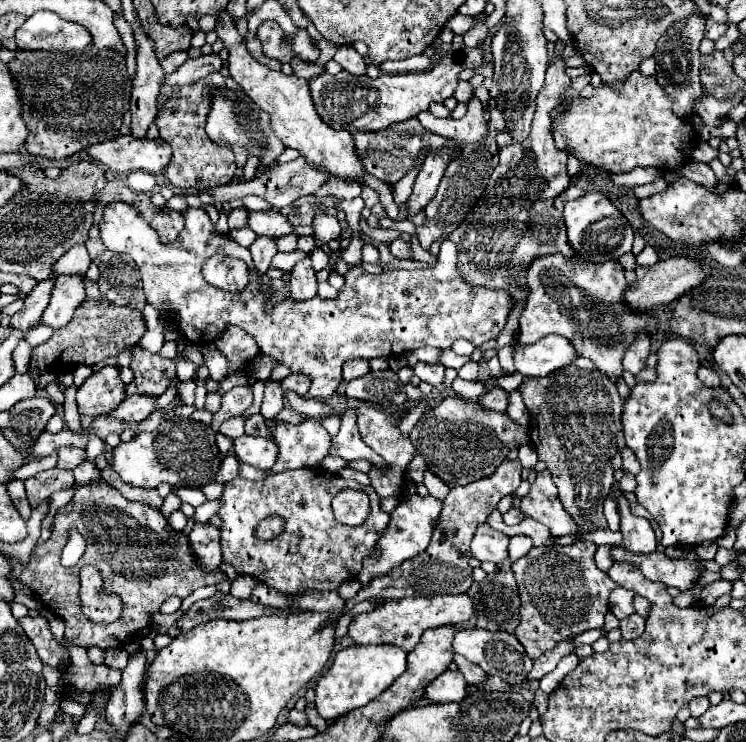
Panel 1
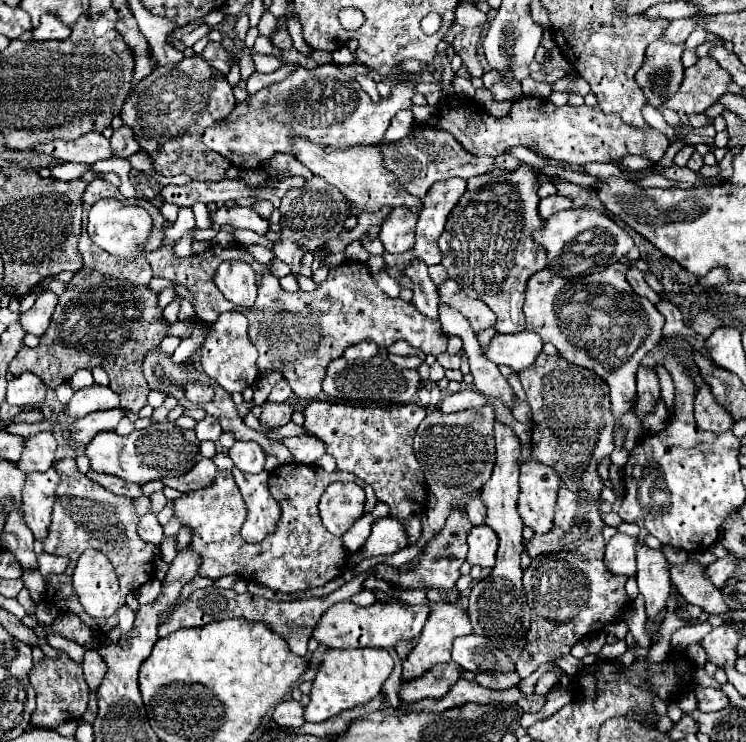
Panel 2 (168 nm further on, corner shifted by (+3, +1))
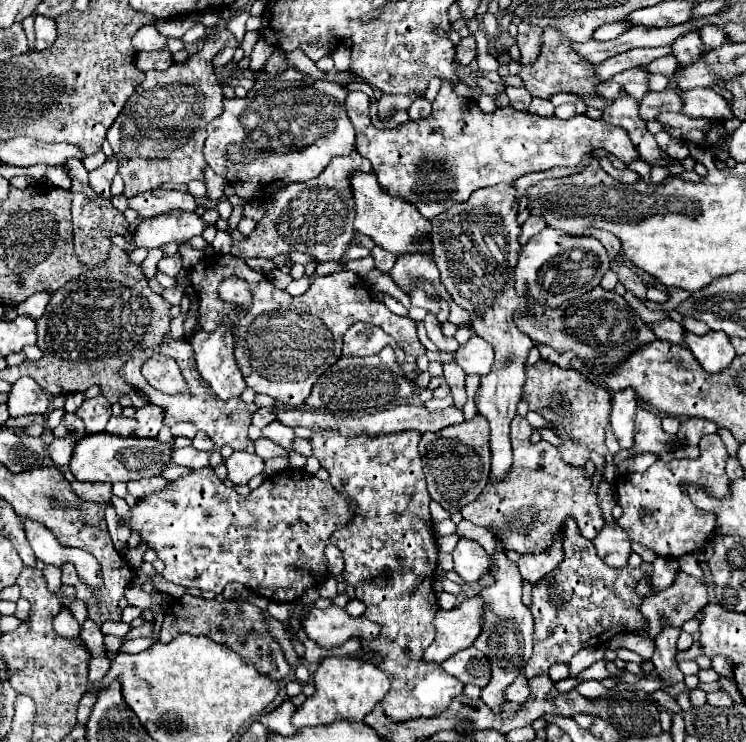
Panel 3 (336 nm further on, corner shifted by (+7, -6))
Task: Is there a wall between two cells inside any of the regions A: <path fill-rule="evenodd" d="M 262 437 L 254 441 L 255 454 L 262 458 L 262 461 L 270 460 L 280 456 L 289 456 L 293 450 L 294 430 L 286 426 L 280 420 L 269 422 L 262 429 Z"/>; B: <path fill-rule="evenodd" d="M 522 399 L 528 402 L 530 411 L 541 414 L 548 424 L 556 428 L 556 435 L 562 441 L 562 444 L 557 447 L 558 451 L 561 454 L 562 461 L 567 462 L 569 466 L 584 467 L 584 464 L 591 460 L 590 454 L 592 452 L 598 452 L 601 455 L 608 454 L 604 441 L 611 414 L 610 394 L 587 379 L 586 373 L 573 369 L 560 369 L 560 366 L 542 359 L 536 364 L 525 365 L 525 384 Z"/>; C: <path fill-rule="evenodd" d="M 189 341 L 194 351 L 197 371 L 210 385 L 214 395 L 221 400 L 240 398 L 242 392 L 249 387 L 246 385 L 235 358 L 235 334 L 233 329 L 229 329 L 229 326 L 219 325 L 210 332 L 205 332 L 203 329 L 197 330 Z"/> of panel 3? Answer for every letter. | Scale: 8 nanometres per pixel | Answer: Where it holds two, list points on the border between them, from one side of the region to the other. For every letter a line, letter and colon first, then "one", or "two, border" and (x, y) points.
A: two, border (262, 437), (272, 439), (289, 451)
B: one
C: one

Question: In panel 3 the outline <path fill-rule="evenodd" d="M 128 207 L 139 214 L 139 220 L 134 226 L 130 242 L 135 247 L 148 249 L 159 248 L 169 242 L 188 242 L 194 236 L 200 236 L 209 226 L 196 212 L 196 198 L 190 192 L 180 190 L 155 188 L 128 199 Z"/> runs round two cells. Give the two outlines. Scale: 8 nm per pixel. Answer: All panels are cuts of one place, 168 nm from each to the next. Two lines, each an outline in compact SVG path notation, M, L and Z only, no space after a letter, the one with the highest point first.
M162 187L134 196L127 203L139 214L139 220L155 218L173 210L194 212L197 209L196 198L190 192Z
M173 210L155 218L138 220L130 242L135 247L159 248L169 242L188 242L209 226L196 212Z

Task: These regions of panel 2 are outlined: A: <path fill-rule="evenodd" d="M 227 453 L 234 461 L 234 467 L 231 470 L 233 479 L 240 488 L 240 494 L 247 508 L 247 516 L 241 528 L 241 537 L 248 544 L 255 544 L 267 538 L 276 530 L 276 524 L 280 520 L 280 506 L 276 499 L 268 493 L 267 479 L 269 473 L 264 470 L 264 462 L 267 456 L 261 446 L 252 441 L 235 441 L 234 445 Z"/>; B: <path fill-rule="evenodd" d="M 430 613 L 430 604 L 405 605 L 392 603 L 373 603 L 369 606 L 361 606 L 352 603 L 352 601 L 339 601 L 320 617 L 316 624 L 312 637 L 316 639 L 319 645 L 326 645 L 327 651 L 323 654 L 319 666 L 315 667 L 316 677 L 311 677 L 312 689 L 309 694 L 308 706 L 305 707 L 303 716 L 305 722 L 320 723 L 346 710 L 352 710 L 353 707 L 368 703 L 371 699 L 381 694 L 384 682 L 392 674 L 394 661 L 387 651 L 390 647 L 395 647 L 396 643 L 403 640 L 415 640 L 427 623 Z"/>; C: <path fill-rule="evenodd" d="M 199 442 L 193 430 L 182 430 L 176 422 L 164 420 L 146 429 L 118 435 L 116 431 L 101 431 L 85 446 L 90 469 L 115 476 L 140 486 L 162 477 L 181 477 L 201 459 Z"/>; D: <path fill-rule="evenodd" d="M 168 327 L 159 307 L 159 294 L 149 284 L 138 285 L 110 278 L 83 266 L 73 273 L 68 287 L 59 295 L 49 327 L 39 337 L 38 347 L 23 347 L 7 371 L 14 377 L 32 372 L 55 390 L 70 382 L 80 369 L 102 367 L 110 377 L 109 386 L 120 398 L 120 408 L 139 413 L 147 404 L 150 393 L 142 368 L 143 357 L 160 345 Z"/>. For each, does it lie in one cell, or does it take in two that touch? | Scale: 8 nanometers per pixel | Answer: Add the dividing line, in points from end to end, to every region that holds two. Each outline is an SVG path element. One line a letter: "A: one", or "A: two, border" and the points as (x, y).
A: two, border (234, 465), (244, 472), (255, 473), (263, 470)
B: two, border (328, 648), (383, 647), (386, 649)
C: one
D: one

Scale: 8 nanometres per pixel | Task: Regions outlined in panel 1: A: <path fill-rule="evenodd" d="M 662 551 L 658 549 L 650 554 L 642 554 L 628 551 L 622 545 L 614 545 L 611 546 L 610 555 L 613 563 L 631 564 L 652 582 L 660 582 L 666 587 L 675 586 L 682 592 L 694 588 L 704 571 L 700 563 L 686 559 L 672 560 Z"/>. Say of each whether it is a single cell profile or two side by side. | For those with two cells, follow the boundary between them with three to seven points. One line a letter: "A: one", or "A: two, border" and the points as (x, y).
A: one

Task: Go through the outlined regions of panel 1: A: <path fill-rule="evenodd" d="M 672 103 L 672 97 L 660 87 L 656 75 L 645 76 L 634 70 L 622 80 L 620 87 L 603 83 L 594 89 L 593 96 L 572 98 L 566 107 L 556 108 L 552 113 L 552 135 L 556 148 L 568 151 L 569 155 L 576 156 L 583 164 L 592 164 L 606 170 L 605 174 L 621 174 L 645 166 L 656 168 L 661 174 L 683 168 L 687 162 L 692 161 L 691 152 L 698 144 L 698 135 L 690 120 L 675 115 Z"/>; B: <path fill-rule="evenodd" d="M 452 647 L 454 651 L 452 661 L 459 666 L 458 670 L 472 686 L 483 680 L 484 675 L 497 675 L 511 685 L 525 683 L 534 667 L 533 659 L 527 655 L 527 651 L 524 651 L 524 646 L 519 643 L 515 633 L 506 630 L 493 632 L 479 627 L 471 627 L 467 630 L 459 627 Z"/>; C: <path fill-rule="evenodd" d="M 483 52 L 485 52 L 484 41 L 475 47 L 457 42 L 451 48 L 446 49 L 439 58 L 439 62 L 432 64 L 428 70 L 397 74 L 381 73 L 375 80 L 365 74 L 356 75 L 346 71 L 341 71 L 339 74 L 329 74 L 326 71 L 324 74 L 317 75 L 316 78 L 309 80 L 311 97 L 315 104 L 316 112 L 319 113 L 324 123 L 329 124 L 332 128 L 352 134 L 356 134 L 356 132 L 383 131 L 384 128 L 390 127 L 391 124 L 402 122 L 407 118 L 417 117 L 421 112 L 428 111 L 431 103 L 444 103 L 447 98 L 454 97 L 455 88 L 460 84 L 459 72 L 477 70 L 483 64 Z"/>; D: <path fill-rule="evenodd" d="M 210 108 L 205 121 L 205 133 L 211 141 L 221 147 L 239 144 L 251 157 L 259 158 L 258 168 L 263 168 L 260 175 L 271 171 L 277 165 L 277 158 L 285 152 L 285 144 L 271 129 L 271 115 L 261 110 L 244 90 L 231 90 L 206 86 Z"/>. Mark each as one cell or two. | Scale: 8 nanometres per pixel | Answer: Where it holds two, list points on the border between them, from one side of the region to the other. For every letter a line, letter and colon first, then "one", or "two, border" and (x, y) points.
A: one
B: two, border (454, 653), (463, 655), (471, 662), (476, 663), (485, 674)
C: one
D: one

